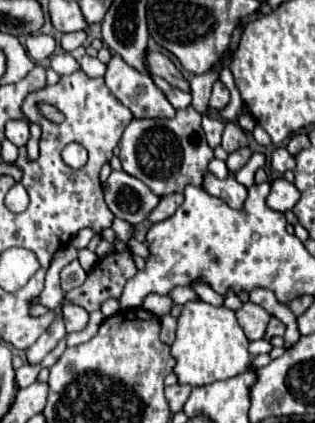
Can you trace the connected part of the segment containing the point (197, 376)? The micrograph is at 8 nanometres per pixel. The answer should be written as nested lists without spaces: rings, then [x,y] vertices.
[[[203,300],[187,302],[179,316],[177,340],[171,346],[171,356],[177,360],[173,372],[179,376],[179,384],[205,386],[211,382],[233,378],[247,370],[251,364],[249,340],[235,320],[235,312],[227,306],[213,306]]]

